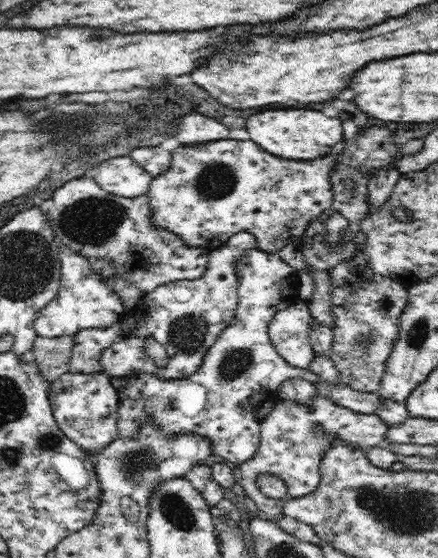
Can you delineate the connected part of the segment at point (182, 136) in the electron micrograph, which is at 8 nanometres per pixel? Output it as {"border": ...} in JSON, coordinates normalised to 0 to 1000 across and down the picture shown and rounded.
{"border":[[[432,203],[418,213],[404,217],[395,231],[395,246],[404,247],[418,262],[438,262],[479,253],[495,253],[509,246],[523,246],[523,231],[468,206],[454,203]]]}

